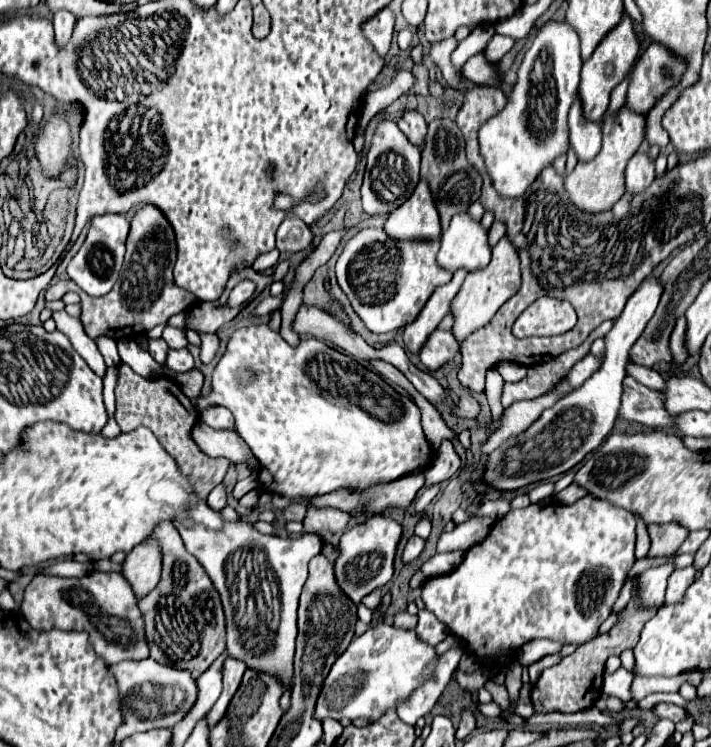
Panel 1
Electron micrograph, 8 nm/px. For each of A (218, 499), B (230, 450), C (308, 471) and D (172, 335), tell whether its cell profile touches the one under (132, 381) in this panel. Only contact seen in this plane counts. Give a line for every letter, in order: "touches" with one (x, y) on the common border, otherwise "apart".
A: touches (211, 490)
B: touches (201, 450)
C: touches (194, 407)
D: apart

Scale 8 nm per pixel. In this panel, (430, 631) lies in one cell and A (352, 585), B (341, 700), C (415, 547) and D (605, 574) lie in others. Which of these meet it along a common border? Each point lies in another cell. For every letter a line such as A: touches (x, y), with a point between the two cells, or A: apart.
A: apart
B: touches (423, 641)
C: apart
D: touches (437, 619)

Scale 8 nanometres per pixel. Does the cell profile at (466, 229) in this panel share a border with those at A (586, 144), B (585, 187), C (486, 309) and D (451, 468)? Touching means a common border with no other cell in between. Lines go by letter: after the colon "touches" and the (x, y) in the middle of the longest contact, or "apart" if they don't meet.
A: apart
B: apart
C: touches (486, 265)
D: apart

